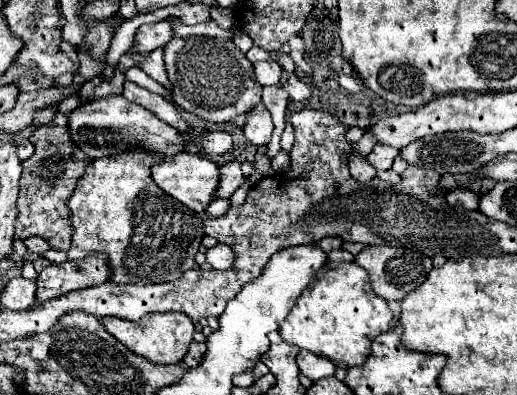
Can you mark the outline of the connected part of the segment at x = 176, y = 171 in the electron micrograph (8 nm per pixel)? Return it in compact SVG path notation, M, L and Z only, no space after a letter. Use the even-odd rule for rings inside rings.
M180 152L180 156L174 156L172 160L162 160L152 168L152 178L154 182L172 198L188 206L190 210L202 214L206 206L214 200L214 192L220 182L220 172L218 166L200 154L190 154L190 152Z

